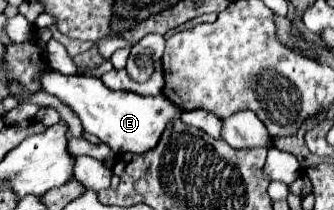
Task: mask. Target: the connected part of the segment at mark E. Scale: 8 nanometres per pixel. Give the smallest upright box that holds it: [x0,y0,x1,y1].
[38,70,182,154]

